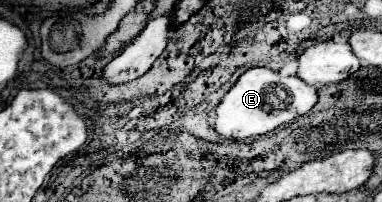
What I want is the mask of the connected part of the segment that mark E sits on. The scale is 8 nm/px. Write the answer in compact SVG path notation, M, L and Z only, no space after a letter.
M248 68L238 82L226 92L214 108L212 126L218 134L236 138L236 134L268 134L284 122L302 116L318 102L316 88L302 82L298 76L280 76L270 68Z

